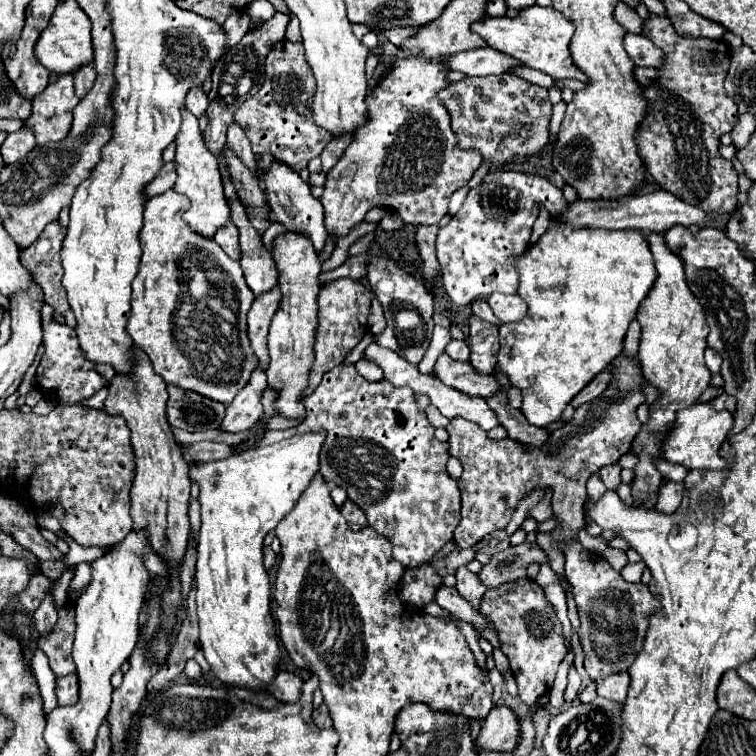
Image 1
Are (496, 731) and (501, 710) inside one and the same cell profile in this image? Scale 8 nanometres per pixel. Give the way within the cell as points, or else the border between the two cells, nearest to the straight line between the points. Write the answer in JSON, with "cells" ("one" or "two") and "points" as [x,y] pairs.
{"cells":"one","points":[[504,728]]}

